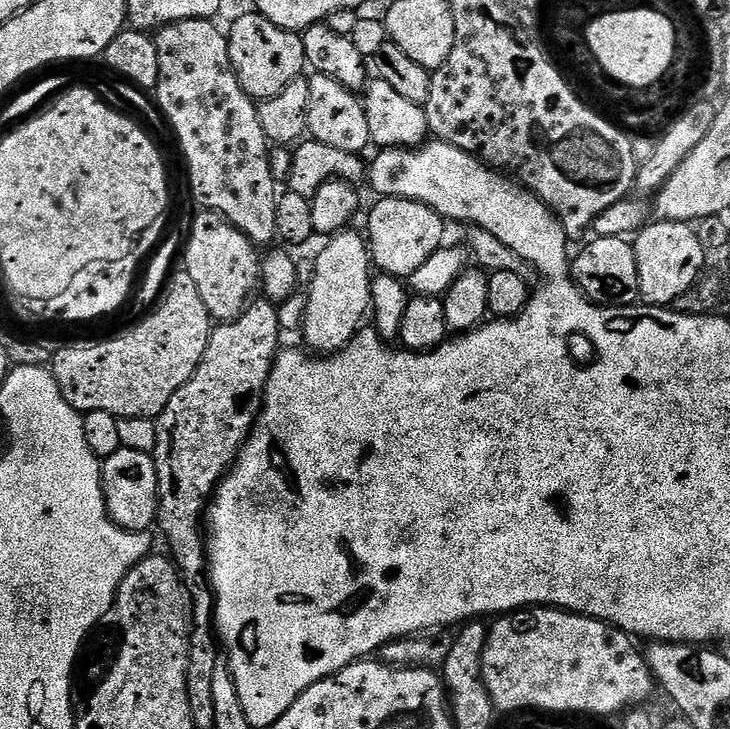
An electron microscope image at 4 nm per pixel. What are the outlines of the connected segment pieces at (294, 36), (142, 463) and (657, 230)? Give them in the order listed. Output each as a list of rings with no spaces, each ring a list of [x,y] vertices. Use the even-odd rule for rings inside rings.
[[[249,10],[240,16],[227,29],[228,53],[234,74],[245,94],[259,102],[266,98],[274,98],[274,94],[282,94],[290,82],[301,79],[306,72],[304,58],[304,38],[299,32],[282,30],[274,26],[255,10]]]
[[[122,446],[114,454],[103,457],[100,481],[104,484],[104,501],[110,518],[127,532],[147,532],[156,524],[156,512],[160,508],[160,487],[156,473],[156,461],[151,455],[136,448]]]
[[[657,219],[635,233],[632,249],[638,258],[640,300],[649,306],[672,306],[705,271],[704,244],[691,223]]]

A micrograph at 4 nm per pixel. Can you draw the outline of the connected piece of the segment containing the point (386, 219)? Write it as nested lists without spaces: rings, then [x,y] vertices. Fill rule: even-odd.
[[[385,196],[375,201],[368,216],[366,239],[373,265],[383,275],[409,278],[431,255],[445,243],[445,217],[417,200],[403,200],[397,196]]]

